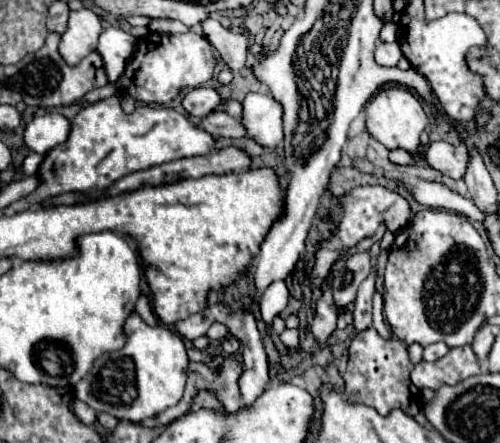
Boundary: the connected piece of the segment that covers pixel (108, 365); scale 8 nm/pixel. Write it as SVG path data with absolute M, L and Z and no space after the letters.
M131 313L127 319L127 337L129 341L125 343L123 349L105 353L99 359L95 359L91 371L75 385L75 395L79 401L87 403L95 411L111 413L123 421L143 421L147 417L165 411L167 407L177 405L177 401L183 397L189 359L187 359L187 349L183 345L183 339L175 331L171 331L165 325L149 327L137 313Z

